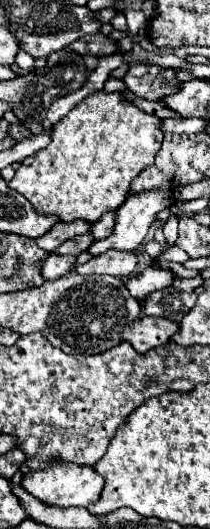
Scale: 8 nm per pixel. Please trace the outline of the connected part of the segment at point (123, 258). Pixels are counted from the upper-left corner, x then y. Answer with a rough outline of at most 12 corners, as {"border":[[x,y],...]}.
{"border":[[109,251],[77,267],[79,275],[129,277],[133,251]]}

